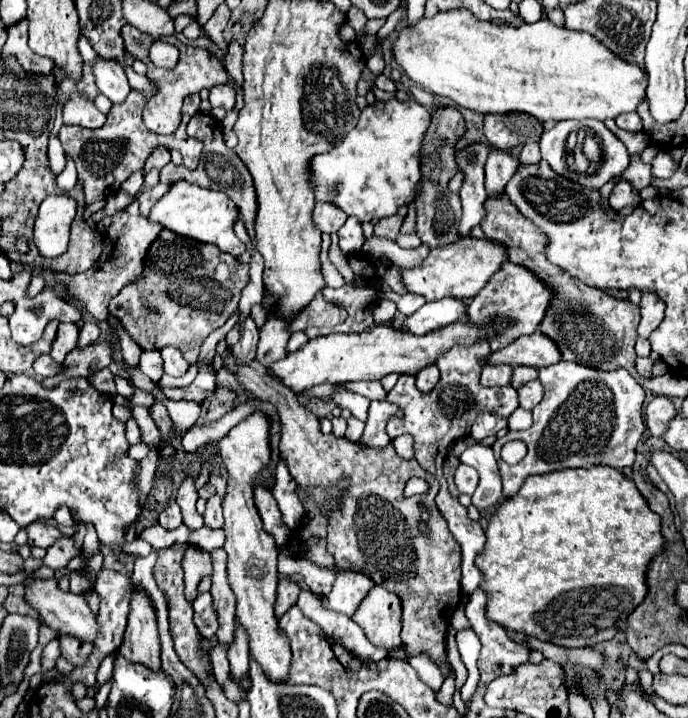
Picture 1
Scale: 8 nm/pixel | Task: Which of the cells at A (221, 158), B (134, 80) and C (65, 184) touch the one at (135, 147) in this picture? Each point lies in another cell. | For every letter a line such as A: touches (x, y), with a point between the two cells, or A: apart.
A: touches (198, 162)
B: touches (142, 95)
C: touches (75, 166)

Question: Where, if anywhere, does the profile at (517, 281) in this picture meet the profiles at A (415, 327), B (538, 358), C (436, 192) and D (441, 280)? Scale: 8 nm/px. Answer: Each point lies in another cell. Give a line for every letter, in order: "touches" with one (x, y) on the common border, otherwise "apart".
A: touches (467, 308)
B: touches (515, 339)
C: apart
D: touches (488, 280)

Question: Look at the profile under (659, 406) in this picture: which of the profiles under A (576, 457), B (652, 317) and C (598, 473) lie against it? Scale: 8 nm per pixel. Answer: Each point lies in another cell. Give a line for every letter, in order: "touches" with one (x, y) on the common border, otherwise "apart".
A: touches (644, 418)
B: apart
C: apart

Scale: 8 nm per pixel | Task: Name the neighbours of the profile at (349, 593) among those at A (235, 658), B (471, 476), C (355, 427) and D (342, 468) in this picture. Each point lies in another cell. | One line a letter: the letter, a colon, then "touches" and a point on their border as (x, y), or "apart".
A: apart
B: apart
C: apart
D: touches (359, 573)

